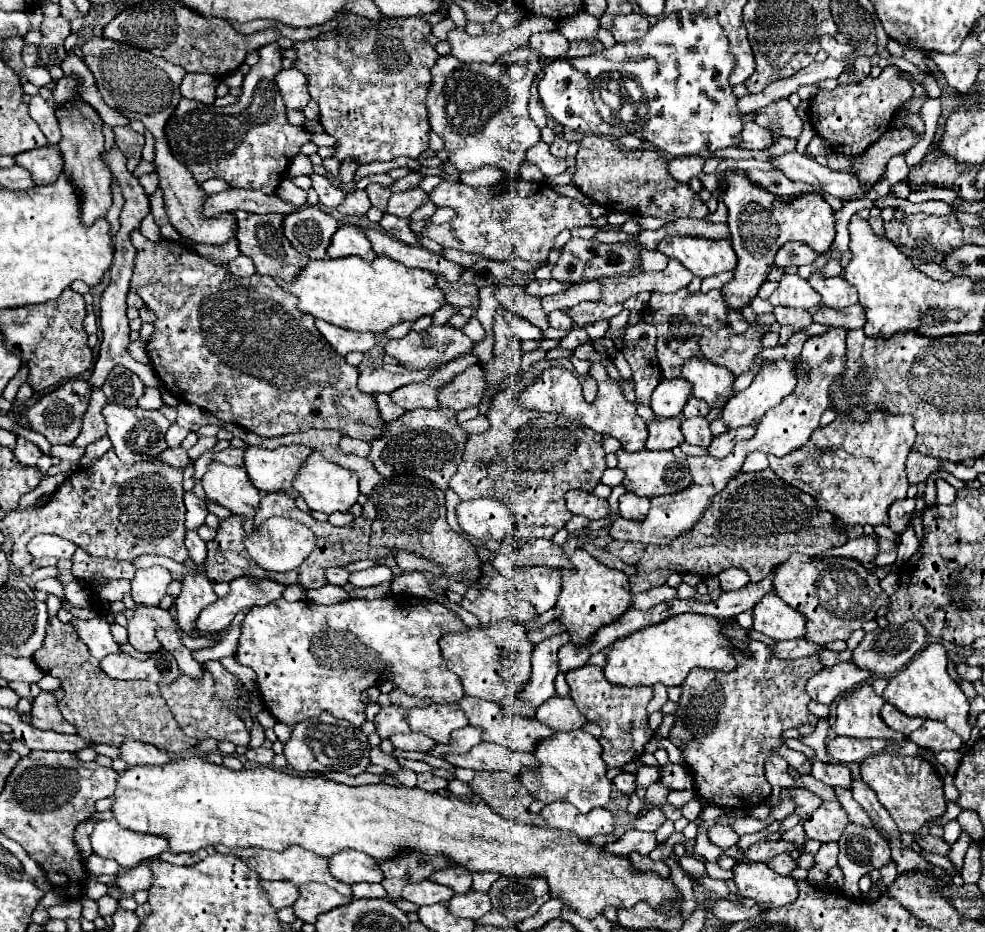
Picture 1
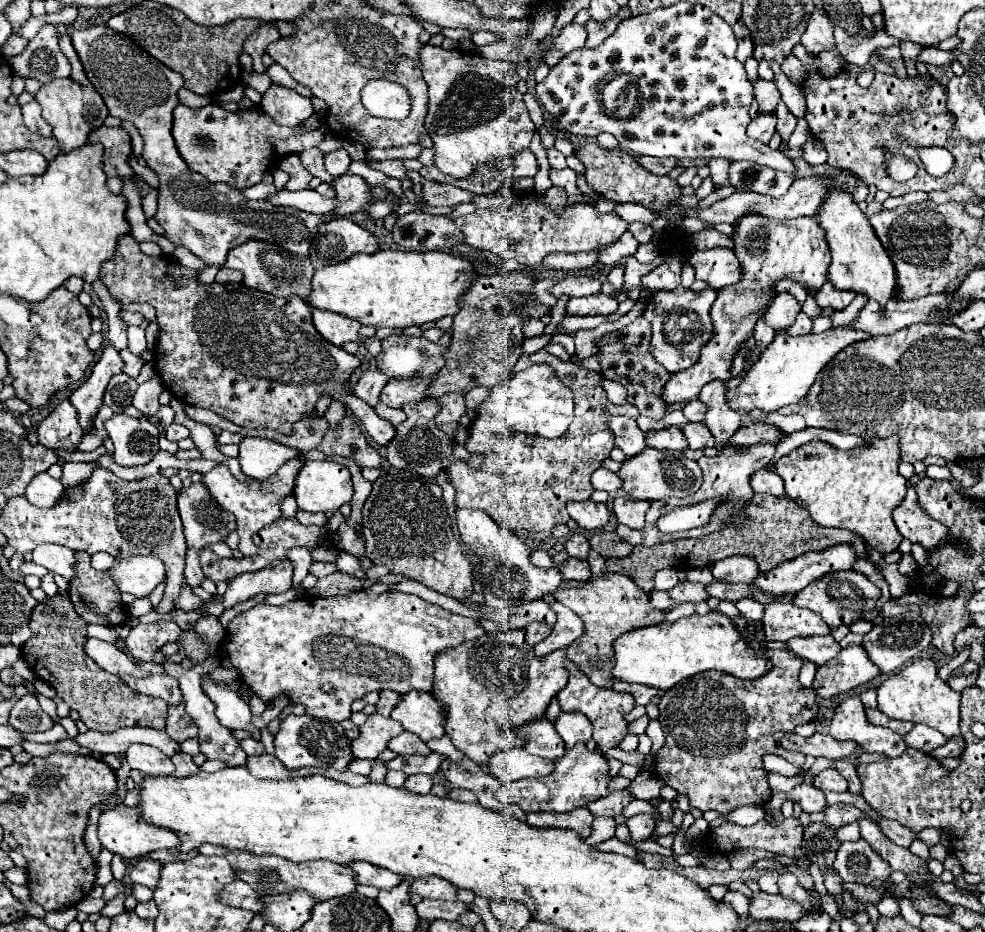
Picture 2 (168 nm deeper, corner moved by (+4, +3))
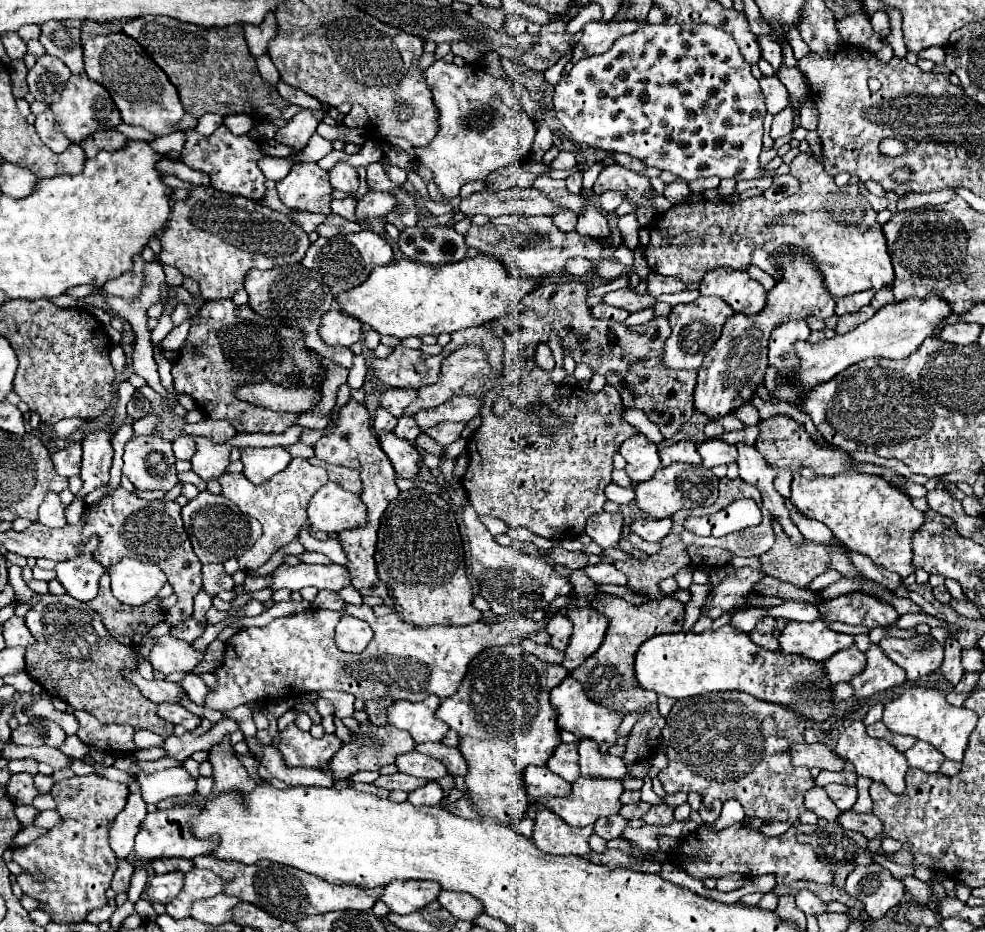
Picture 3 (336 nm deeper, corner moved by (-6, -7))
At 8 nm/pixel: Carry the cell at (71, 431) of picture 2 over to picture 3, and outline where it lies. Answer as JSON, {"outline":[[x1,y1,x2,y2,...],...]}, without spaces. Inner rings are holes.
{"outline":[[70,443,66,449,60,449,52,455,54,469,62,477,74,477,80,473,82,463,82,447,80,443]]}

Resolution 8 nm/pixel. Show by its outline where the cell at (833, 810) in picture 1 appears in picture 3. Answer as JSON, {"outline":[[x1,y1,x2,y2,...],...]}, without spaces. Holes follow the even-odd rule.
{"outline":[[854,811,840,813,838,823,850,831,864,833,864,837,868,839,874,839,882,831,882,823,874,813,854,813]]}

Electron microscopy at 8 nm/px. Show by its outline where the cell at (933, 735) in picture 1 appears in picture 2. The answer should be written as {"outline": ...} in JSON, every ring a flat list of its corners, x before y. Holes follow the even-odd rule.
{"outline":[[920,723,920,725,914,725,914,729,904,735,904,741,906,741,910,747,920,749,920,751,924,751,924,753,930,753,930,751,942,747,944,743,948,743,948,739,946,739,940,731,928,727,928,725,922,725,922,723]]}

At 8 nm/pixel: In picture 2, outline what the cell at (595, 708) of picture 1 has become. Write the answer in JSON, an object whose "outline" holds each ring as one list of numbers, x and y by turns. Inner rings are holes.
{"outline":[[568,661,566,667,570,671,570,679,568,679,568,685,558,693,560,707,562,707,562,711,584,713,590,719,590,723,594,725,596,751,602,755,610,747,620,745,620,741,626,737,628,723,624,717,626,717,626,713,630,713,634,709,634,697,630,693,616,693,616,691,600,689,600,687,592,685,590,679,584,673,580,673,580,669,576,669,576,663,572,663,572,661]]}

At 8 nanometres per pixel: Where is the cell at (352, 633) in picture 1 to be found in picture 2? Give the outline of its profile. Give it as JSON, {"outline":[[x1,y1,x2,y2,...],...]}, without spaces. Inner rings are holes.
{"outline":[[354,591,342,597,298,597,280,607,258,603,232,619,226,637,218,647,218,657,224,667,238,669,242,681,264,703,272,703,276,697,286,695,292,703,302,703,312,717,346,721,352,715,350,705,370,691,390,689,400,695,410,691,432,691,434,653,446,647,452,649,482,633,484,629,474,619,430,605,418,595,400,591,384,591,378,595],[324,683,330,683,332,691,324,691]]}

